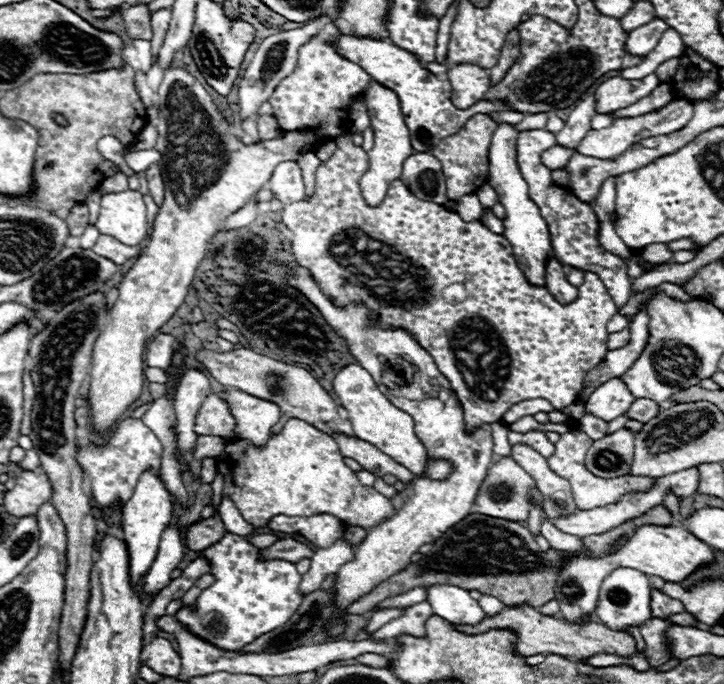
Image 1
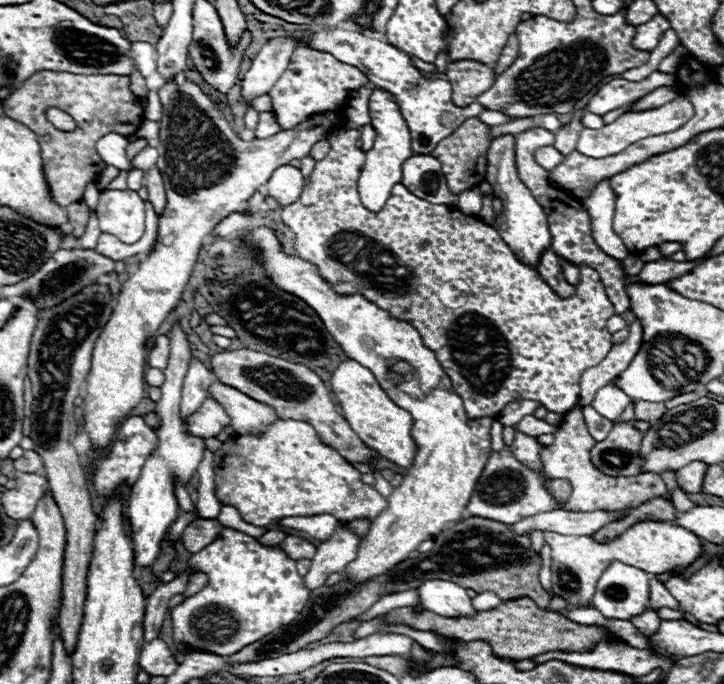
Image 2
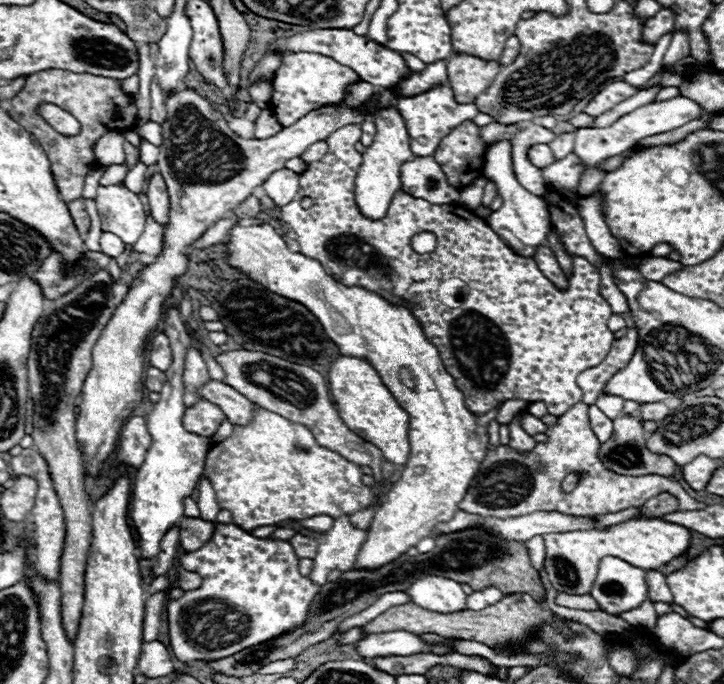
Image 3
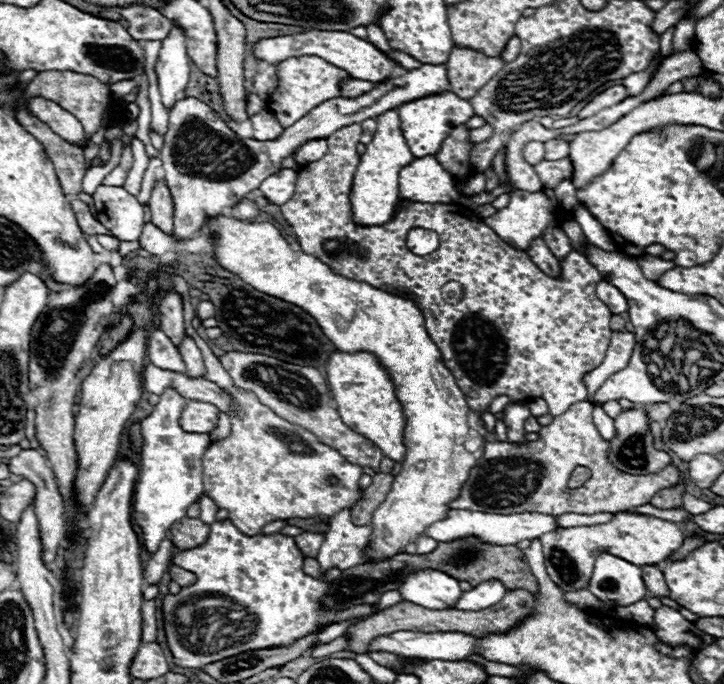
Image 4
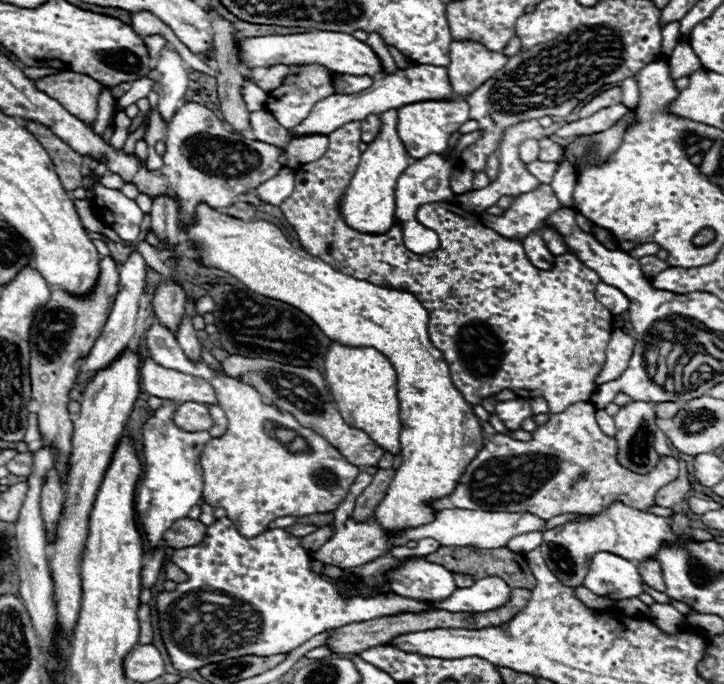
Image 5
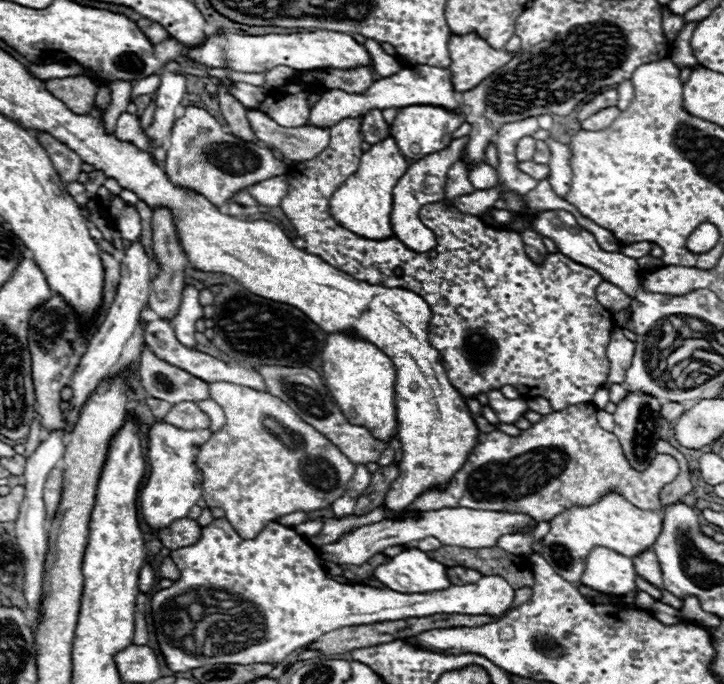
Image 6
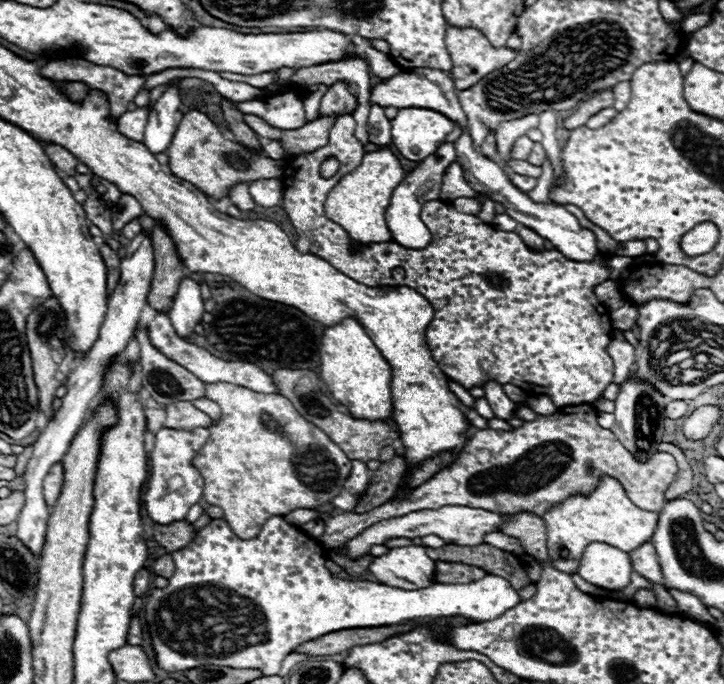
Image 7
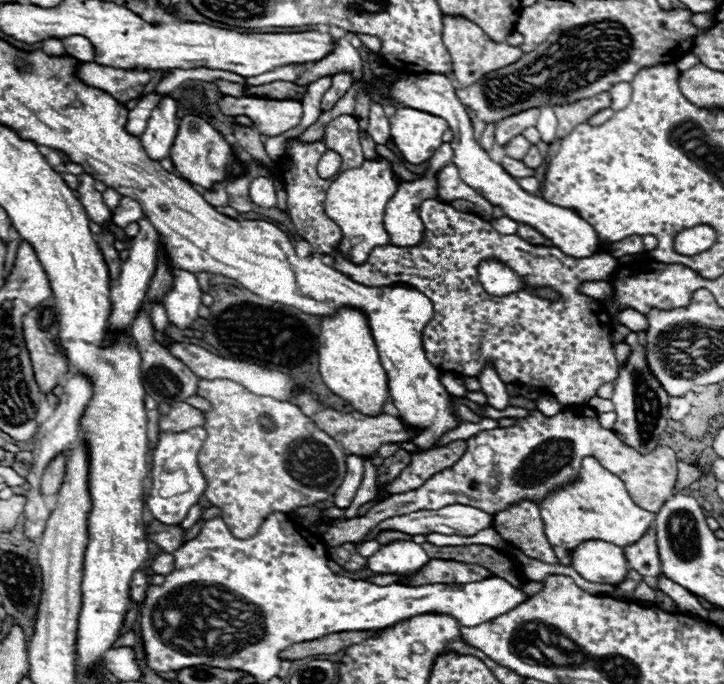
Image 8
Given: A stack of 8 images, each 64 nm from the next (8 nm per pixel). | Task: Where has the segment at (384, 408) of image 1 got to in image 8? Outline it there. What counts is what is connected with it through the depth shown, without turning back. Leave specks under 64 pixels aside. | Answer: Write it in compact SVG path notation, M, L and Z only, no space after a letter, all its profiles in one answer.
M342 308L338 314L322 318L322 330L318 336L318 368L324 384L362 414L376 416L388 402L388 376L378 360L368 318L360 310Z

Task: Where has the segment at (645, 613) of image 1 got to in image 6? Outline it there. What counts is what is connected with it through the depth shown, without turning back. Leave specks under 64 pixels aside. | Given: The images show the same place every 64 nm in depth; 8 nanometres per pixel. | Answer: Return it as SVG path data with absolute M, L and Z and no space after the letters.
M594 546L586 558L582 584L612 596L636 592L636 570L632 558L604 546Z

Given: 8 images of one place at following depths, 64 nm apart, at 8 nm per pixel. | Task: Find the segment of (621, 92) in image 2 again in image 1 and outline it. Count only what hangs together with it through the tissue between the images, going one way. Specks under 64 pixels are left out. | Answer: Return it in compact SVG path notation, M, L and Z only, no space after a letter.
M646 76L644 80L624 80L624 78L610 78L596 90L596 112L610 114L618 108L626 108L640 98L648 96L654 88L658 88L662 82L658 76Z

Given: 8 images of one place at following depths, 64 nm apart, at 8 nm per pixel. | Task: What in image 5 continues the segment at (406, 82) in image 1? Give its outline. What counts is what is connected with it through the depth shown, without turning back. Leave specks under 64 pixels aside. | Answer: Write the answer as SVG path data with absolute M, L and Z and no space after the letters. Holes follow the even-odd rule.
M314 30L300 34L274 34L274 36L256 36L256 38L242 38L238 40L240 46L240 60L246 68L258 68L258 66L306 66L306 64L320 64L330 68L332 72L342 74L368 74L374 78L382 72L382 64L364 42L356 40L352 34L344 32L326 32L326 30ZM450 100L450 102L416 102L397 109L398 112L398 136L404 142L404 148L408 150L408 156L412 158L424 158L428 154L442 154L448 148L450 136L468 122L468 104L464 100Z

